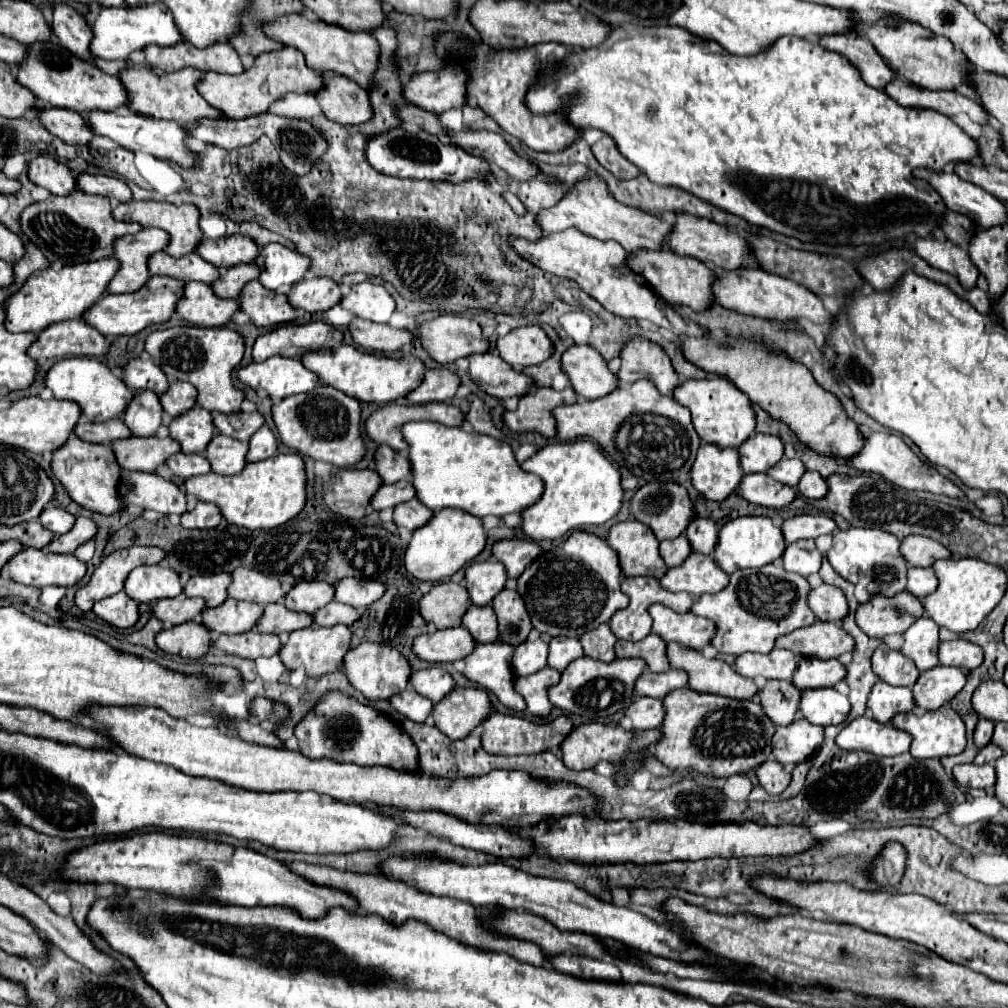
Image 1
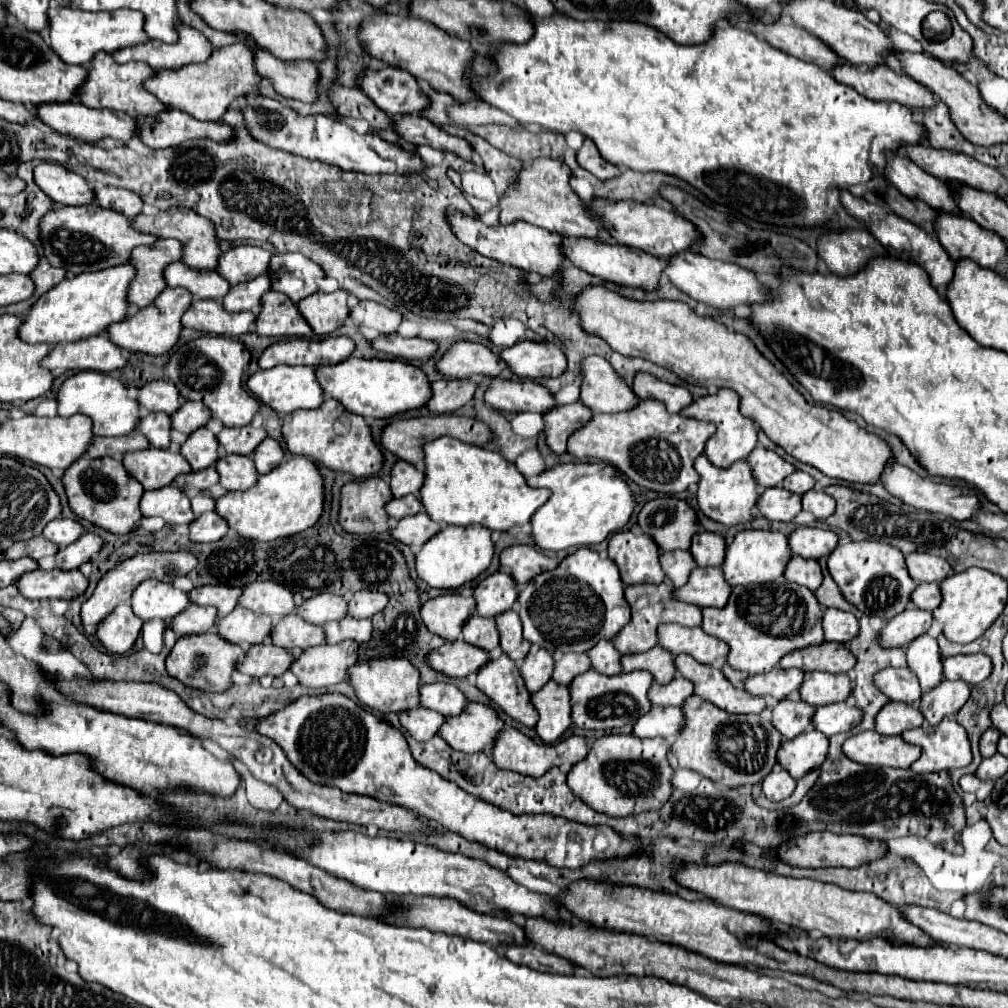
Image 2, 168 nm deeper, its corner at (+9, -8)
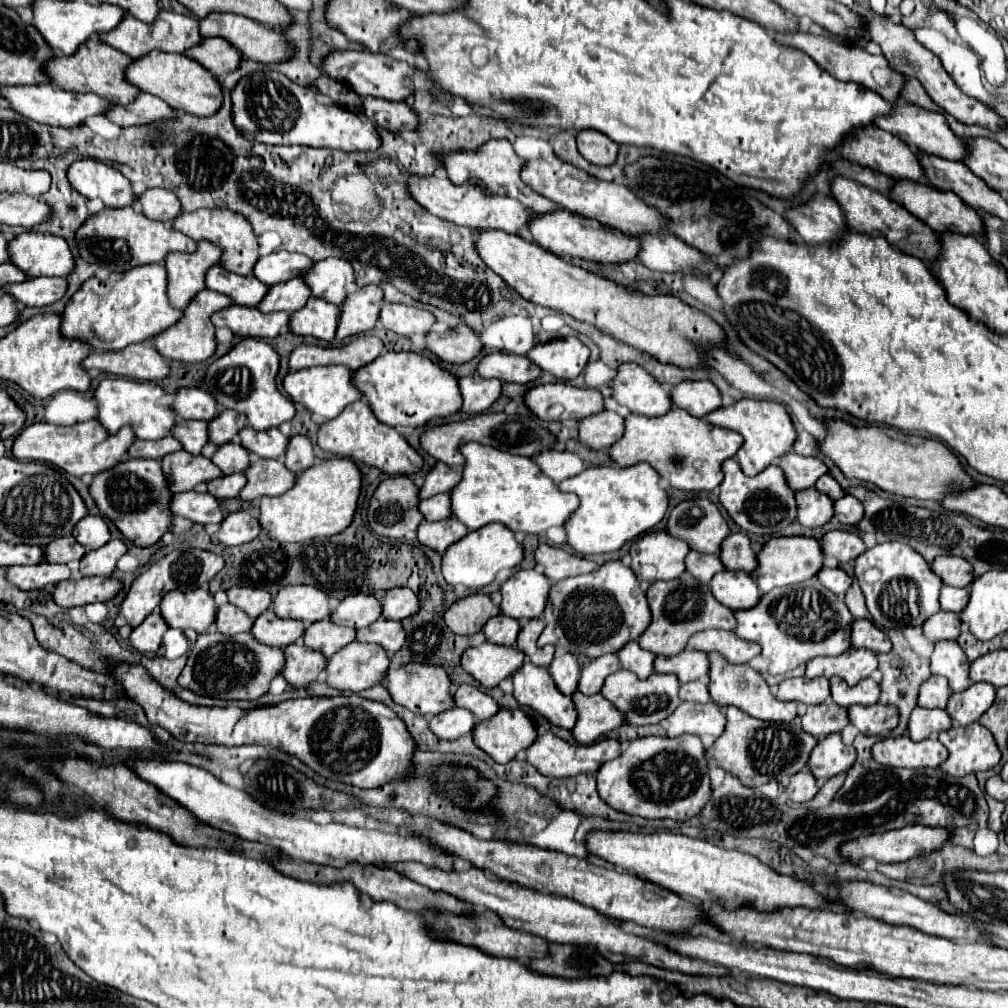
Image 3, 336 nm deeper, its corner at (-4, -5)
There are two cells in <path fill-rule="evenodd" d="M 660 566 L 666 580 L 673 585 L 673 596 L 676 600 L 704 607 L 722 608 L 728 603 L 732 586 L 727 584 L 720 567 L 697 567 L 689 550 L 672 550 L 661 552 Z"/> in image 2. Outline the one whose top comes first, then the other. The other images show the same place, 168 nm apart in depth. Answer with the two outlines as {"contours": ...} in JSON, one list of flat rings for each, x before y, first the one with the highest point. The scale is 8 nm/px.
{"contours":[[[672,550,661,552,659,557,660,566,664,571,666,580,673,587,681,587,689,580,697,564,689,550]],[[695,567,689,575,689,580,681,587,673,587,673,596,676,600,704,607,722,608,728,603,732,586,727,584,720,567]]]}

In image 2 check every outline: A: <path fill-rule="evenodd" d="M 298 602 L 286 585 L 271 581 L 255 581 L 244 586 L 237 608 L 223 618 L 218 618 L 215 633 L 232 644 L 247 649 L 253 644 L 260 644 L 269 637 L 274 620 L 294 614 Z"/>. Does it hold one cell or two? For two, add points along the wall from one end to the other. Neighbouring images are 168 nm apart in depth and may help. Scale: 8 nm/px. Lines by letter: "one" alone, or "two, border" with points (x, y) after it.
A: two, border (238, 605), (255, 613), (267, 614), (273, 620)

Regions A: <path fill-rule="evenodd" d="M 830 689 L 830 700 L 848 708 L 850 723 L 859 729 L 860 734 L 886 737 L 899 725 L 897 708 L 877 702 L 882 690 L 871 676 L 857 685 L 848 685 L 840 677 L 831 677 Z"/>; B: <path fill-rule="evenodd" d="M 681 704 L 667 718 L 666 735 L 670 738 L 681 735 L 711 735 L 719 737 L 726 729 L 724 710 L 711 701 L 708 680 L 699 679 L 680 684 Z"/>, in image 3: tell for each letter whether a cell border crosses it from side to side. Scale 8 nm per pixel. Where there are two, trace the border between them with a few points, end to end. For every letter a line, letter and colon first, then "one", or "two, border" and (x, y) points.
A: two, border (877, 703), (868, 705), (852, 704), (848, 708)
B: two, border (710, 701), (703, 703), (694, 701), (682, 702)

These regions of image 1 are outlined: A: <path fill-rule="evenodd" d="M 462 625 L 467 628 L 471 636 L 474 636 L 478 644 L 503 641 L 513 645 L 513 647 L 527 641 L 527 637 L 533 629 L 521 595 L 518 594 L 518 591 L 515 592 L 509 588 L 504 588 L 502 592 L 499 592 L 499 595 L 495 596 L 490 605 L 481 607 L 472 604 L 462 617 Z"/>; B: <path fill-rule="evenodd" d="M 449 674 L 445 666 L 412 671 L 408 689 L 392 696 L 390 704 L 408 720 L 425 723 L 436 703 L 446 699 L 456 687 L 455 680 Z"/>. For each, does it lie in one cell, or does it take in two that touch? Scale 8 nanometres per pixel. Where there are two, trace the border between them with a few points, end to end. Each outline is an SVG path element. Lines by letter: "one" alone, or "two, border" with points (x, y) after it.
A: two, border (490, 604), (496, 616), (500, 640)
B: two, border (409, 686), (424, 697), (428, 697), (436, 702)

